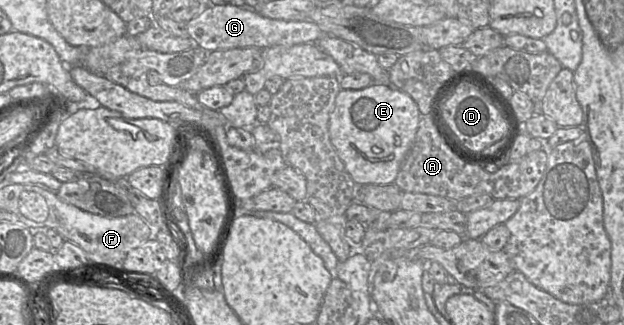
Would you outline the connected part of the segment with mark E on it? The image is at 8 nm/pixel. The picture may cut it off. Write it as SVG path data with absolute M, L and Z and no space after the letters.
M392 85L340 89L329 118L329 138L356 185L393 184L418 129L420 111L407 93Z

